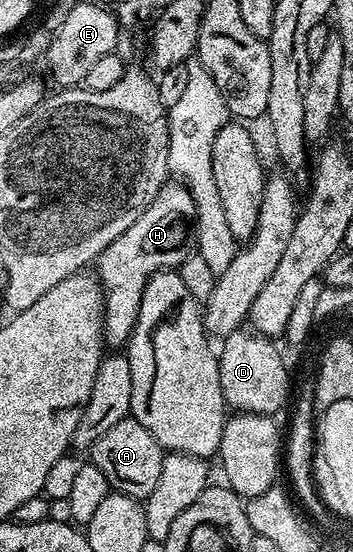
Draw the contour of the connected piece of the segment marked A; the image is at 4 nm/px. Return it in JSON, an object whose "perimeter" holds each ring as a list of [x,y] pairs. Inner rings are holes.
{"perimeter":[[[130,414],[117,422],[117,426],[109,426],[109,430],[105,430],[105,434],[101,434],[101,438],[97,438],[95,445],[89,450],[90,463],[105,474],[112,489],[140,502],[146,501],[147,496],[153,494],[157,482],[161,482],[164,455],[165,450],[159,445],[157,438],[153,438],[153,434],[149,434],[149,430],[145,430],[145,426],[141,426],[141,422],[137,422]]]}

